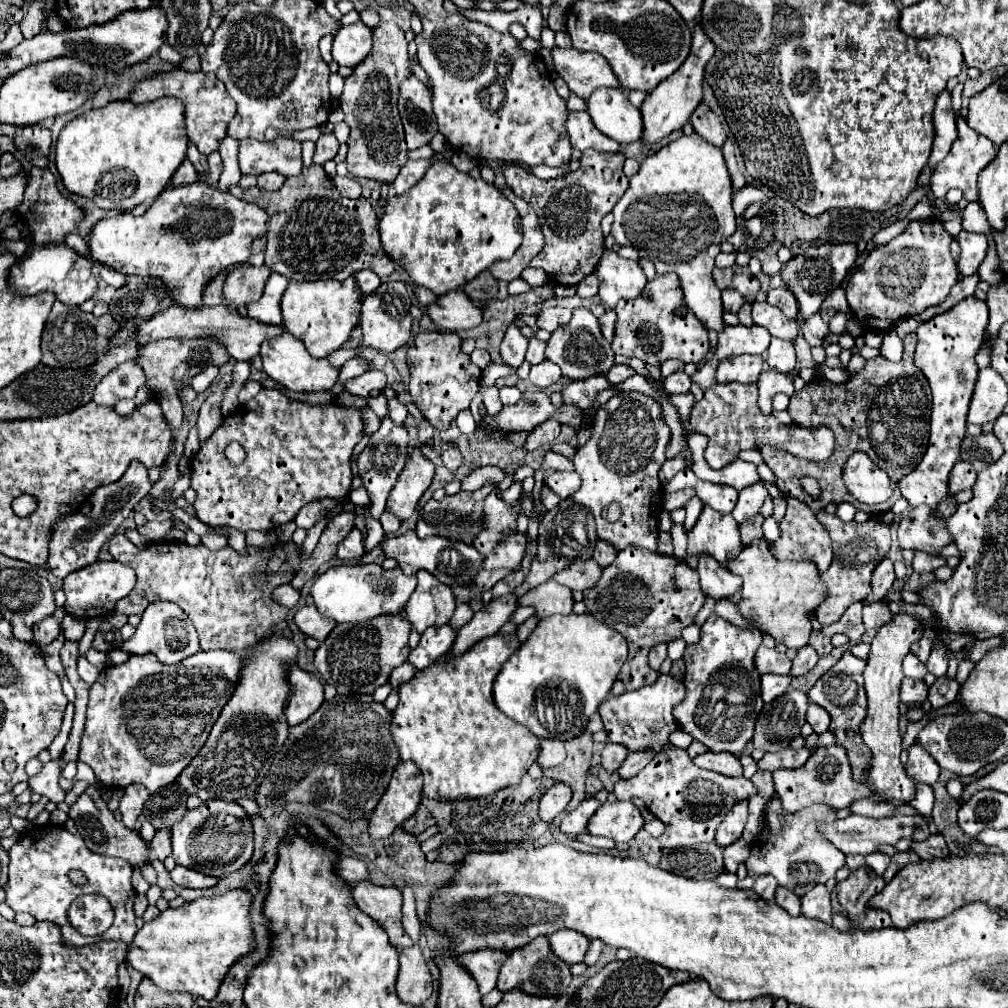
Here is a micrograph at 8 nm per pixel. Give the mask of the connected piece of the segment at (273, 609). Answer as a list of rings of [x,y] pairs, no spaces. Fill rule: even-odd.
[[[115,535],[109,541],[109,553],[113,555],[115,561],[129,565],[137,573],[135,589],[125,599],[117,601],[117,611],[121,611],[125,615],[141,615],[145,611],[145,607],[155,601],[173,601],[193,621],[203,651],[211,651],[211,649],[243,651],[243,649],[255,647],[257,643],[261,643],[263,639],[267,639],[271,635],[291,637],[291,631],[287,625],[289,609],[273,603],[271,593],[277,585],[289,583],[293,579],[293,573],[297,571],[297,565],[301,563],[299,547],[295,547],[295,545],[287,547],[287,549],[277,549],[277,547],[269,549],[267,547],[257,553],[253,553],[253,547],[249,547],[249,555],[241,557],[231,547],[225,547],[221,551],[209,551],[205,545],[189,547],[187,543],[175,545],[169,541],[139,549],[125,535]]]

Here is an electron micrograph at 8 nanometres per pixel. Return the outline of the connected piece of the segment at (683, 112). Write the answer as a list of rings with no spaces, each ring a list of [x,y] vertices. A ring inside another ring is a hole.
[[[697,25],[695,35],[693,35],[693,45],[691,45],[691,53],[685,59],[685,63],[677,69],[677,75],[671,75],[669,79],[663,79],[643,101],[641,105],[641,115],[643,115],[643,141],[647,145],[659,143],[663,137],[671,135],[673,131],[679,131],[693,115],[693,111],[697,109],[697,105],[701,103],[703,97],[703,69],[705,63],[713,57],[715,47],[711,43],[711,39],[703,33],[701,25]]]

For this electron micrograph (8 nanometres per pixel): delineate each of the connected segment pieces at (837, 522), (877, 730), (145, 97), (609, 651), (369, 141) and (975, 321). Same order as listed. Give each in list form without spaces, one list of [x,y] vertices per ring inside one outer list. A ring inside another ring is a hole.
[[[819,511],[816,517],[825,525],[833,541],[833,563],[825,573],[819,575],[823,585],[827,587],[827,595],[817,607],[817,621],[821,625],[829,625],[839,621],[851,603],[865,601],[865,597],[871,593],[871,573],[891,549],[891,531],[889,525],[881,519],[867,519],[863,523],[857,523],[853,519],[845,523],[837,515],[829,515],[825,511]]]
[[[905,611],[893,613],[891,621],[885,623],[879,633],[875,635],[867,659],[867,667],[863,671],[865,679],[865,689],[867,689],[867,719],[861,725],[861,735],[865,745],[873,753],[871,769],[867,775],[867,785],[875,795],[871,795],[873,801],[883,801],[883,799],[907,799],[911,801],[915,797],[915,783],[907,777],[905,767],[899,759],[903,747],[903,739],[899,733],[899,687],[903,681],[903,669],[901,661],[903,657],[911,651],[911,645],[919,641],[923,635],[923,627],[919,617],[909,615]]]
[[[179,67],[173,71],[165,71],[165,73],[155,73],[155,75],[145,77],[135,83],[135,87],[131,89],[129,101],[149,103],[159,97],[177,97],[185,103],[187,137],[189,137],[189,141],[193,141],[197,145],[197,149],[203,155],[209,155],[219,149],[219,141],[227,137],[227,125],[233,119],[237,105],[233,103],[233,99],[229,99],[225,85],[215,75],[205,75],[203,71],[189,73]]]
[[[551,615],[539,619],[537,627],[529,635],[525,643],[505,661],[501,667],[495,685],[495,705],[517,723],[525,725],[533,735],[541,739],[559,739],[569,741],[583,733],[587,719],[597,711],[601,701],[611,691],[617,673],[621,671],[623,663],[627,659],[627,643],[625,637],[613,629],[609,629],[605,623],[593,619],[593,615]]]
[[[381,21],[373,29],[371,53],[345,79],[345,89],[339,99],[349,125],[347,165],[353,177],[367,177],[381,183],[393,183],[399,169],[407,163],[407,145],[401,117],[397,111],[399,87],[411,75],[407,59],[405,33],[393,21]]]
[[[967,297],[965,301],[957,303],[953,309],[935,315],[931,321],[921,323],[917,329],[917,351],[915,351],[915,367],[923,371],[929,381],[933,407],[930,416],[929,447],[925,457],[921,459],[919,467],[913,473],[905,475],[897,487],[903,497],[915,505],[931,505],[935,507],[947,493],[947,475],[957,463],[959,445],[965,437],[967,427],[967,409],[969,399],[973,395],[973,383],[977,381],[977,365],[975,355],[983,345],[985,331],[987,331],[989,311],[985,301],[977,297]]]

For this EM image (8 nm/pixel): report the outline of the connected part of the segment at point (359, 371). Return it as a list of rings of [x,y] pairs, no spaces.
[[[353,357],[353,359],[349,359],[349,361],[341,367],[341,375],[339,375],[339,379],[341,379],[341,383],[345,383],[347,379],[359,377],[359,375],[363,375],[365,371],[369,371],[367,361],[365,361],[365,359],[359,359],[359,357]]]

